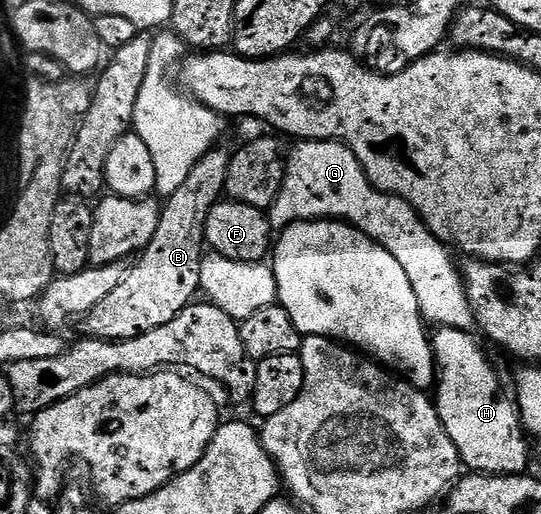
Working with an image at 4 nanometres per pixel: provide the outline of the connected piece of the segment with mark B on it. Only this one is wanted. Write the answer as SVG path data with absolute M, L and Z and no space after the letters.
M213 149L206 157L199 159L189 173L185 185L181 185L177 193L166 196L161 207L157 233L153 233L153 241L149 241L147 248L138 256L139 264L128 270L125 281L122 281L109 297L98 302L91 312L82 317L84 336L108 339L111 343L115 343L118 339L132 339L153 329L161 329L161 325L169 325L169 321L173 321L185 308L190 307L196 296L200 294L201 265L207 241L205 225L209 221L209 213L224 198L231 165L232 152L219 150Z

